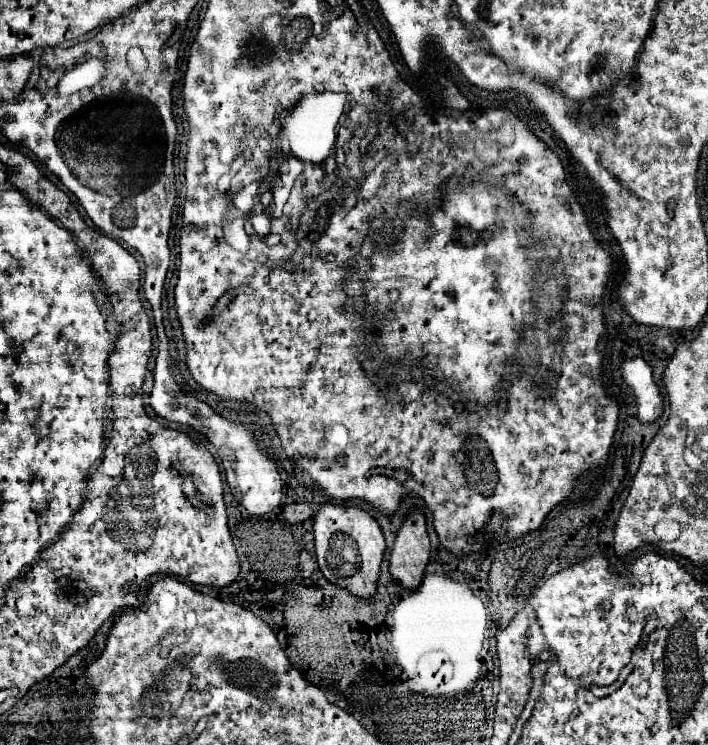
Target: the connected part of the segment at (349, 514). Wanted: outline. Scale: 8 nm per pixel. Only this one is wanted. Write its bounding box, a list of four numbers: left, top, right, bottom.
[313,503,385,599]

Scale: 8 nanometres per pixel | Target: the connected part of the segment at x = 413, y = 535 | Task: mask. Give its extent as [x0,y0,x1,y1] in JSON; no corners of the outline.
[389,509,429,589]

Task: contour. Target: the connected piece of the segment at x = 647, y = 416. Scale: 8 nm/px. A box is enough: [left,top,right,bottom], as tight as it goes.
[619,359,663,423]

